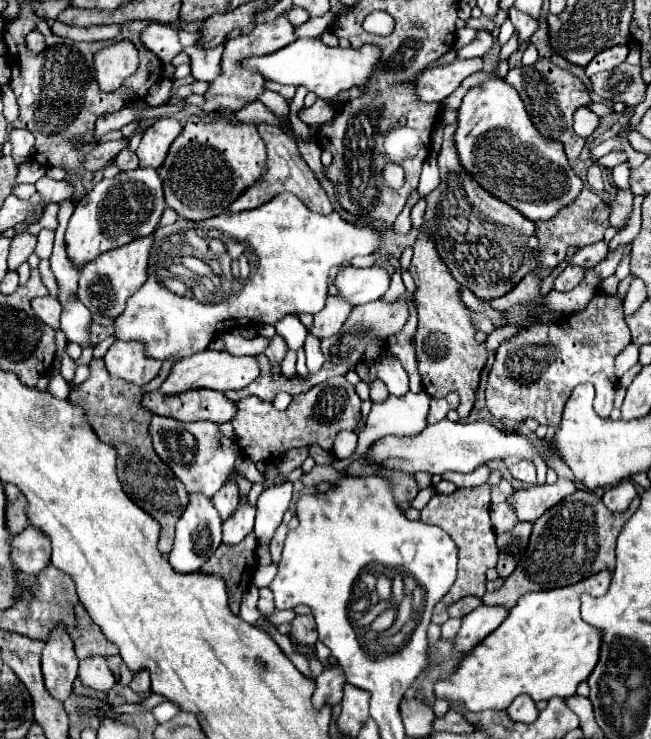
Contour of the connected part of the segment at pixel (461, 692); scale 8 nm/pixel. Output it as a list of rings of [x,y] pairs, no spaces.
[[[605,570],[565,588],[523,594],[519,602],[511,608],[507,620],[503,620],[503,624],[495,632],[491,632],[469,654],[465,654],[465,658],[461,658],[451,678],[437,680],[433,684],[435,698],[445,698],[451,708],[455,704],[461,704],[465,712],[485,712],[485,710],[505,710],[509,702],[513,702],[519,694],[527,694],[535,702],[549,700],[553,696],[559,698],[573,696],[577,686],[583,680],[587,680],[589,674],[593,672],[593,666],[597,664],[597,650],[601,646],[599,640],[601,636],[597,636],[597,630],[591,630],[591,626],[587,626],[579,616],[579,604],[581,604],[579,598],[583,592],[591,596],[603,596],[609,588],[609,582],[611,574]]]

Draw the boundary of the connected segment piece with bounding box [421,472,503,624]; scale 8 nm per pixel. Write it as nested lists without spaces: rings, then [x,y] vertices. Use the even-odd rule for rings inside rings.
[[[491,472],[491,478],[487,484],[477,486],[477,488],[461,488],[449,496],[435,494],[429,500],[429,504],[421,510],[421,522],[435,524],[435,526],[443,528],[459,548],[457,580],[451,586],[451,590],[445,594],[445,598],[435,606],[433,618],[431,618],[431,622],[435,622],[435,624],[447,622],[447,618],[449,618],[447,608],[451,604],[455,604],[457,600],[461,600],[463,596],[471,594],[471,596],[481,598],[485,594],[485,572],[489,568],[495,568],[497,556],[499,556],[497,546],[495,546],[495,532],[493,532],[493,526],[489,520],[489,490],[491,490],[491,486],[495,486],[501,480],[503,478],[499,472]]]

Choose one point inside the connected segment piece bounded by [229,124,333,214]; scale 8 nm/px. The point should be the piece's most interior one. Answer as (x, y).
(286, 172)

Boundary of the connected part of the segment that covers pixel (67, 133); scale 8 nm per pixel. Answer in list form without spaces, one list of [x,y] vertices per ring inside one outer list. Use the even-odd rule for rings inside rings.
[[[29,2],[21,4],[21,12],[15,20],[5,22],[3,42],[7,44],[7,62],[13,70],[9,86],[17,94],[21,116],[13,122],[15,128],[25,128],[35,136],[31,158],[43,166],[65,166],[65,170],[75,170],[81,166],[81,146],[73,148],[73,142],[79,134],[85,136],[85,142],[93,140],[95,120],[103,114],[121,110],[123,106],[135,100],[143,100],[153,84],[163,78],[163,62],[151,54],[143,42],[141,32],[151,24],[151,20],[135,20],[121,24],[121,36],[129,38],[139,50],[139,68],[129,76],[115,92],[101,92],[95,82],[93,54],[105,46],[105,42],[73,42],[69,38],[59,38],[51,32],[47,22],[37,22],[35,12]],[[31,30],[41,30],[47,40],[47,48],[39,54],[31,54],[25,44],[25,36]]]

